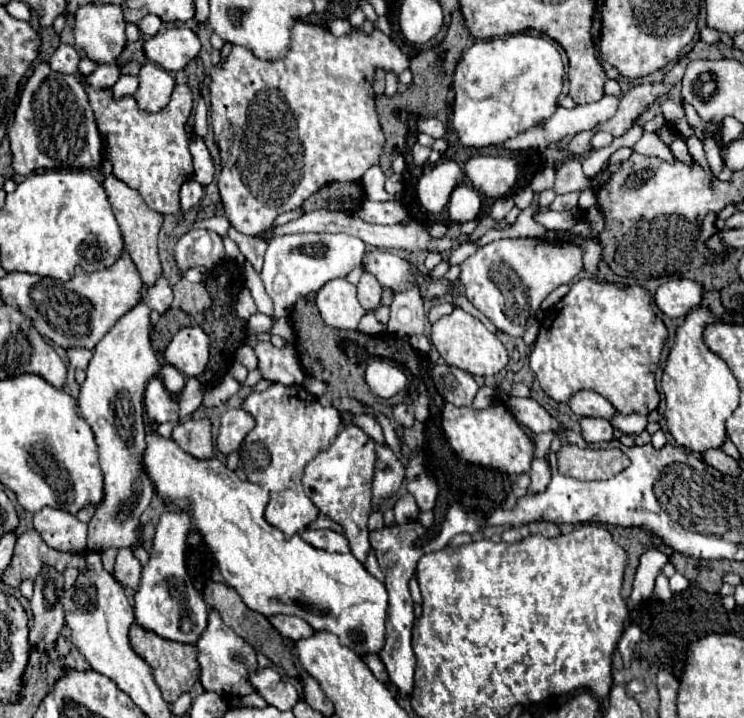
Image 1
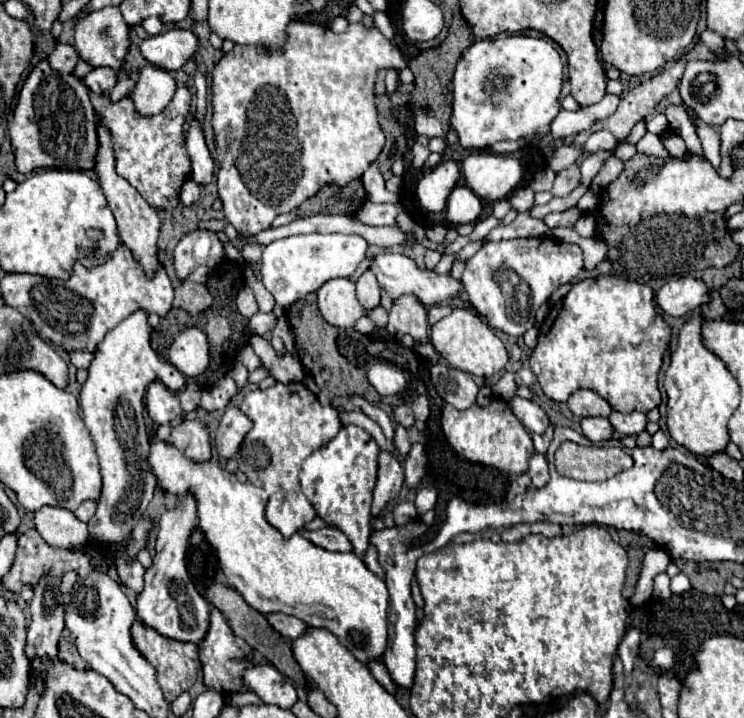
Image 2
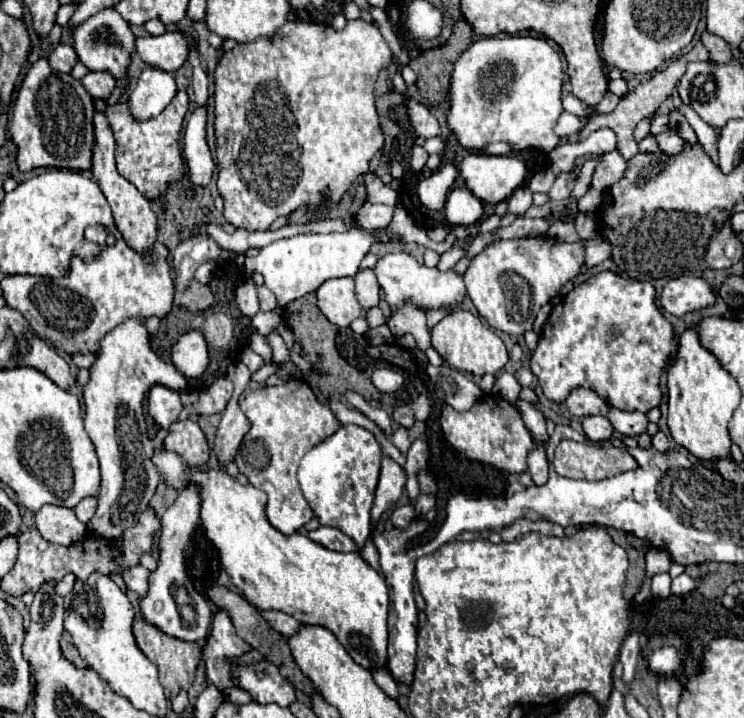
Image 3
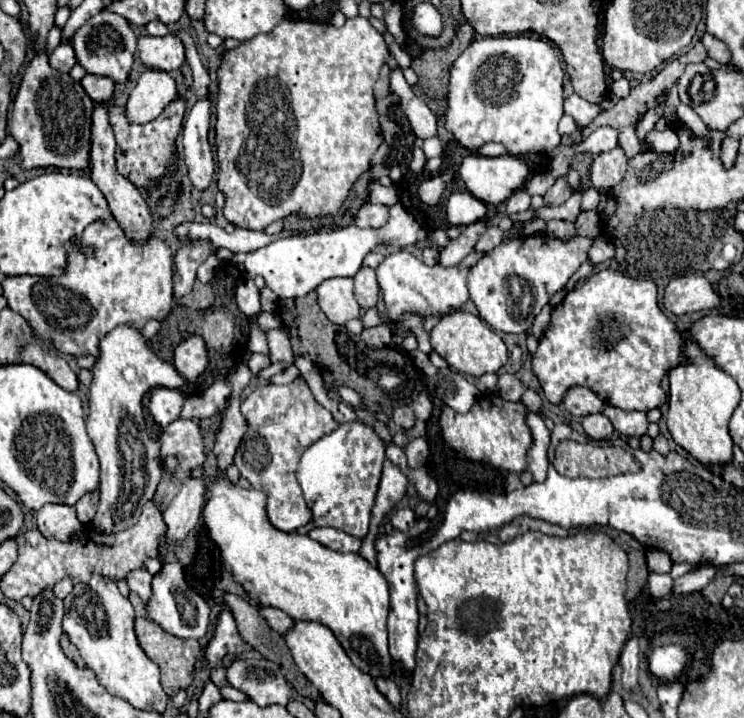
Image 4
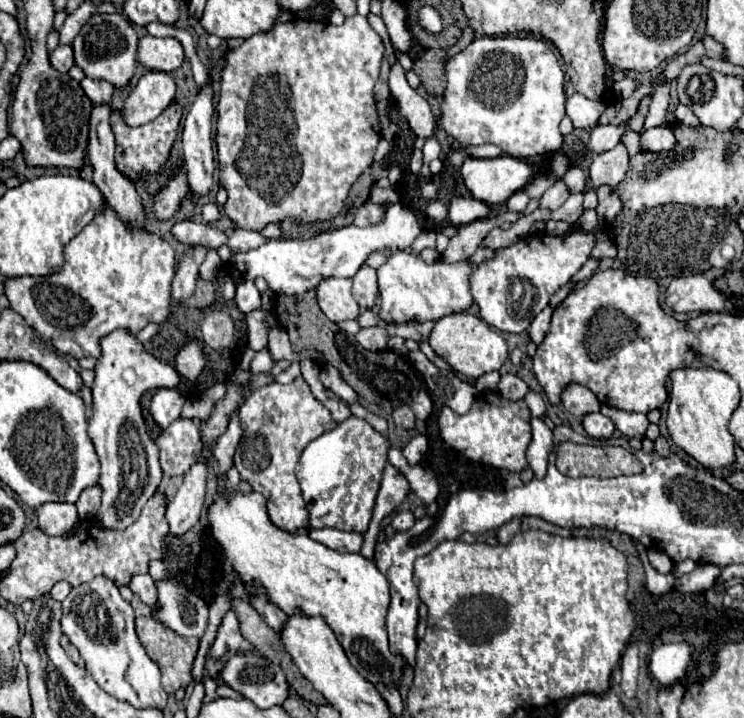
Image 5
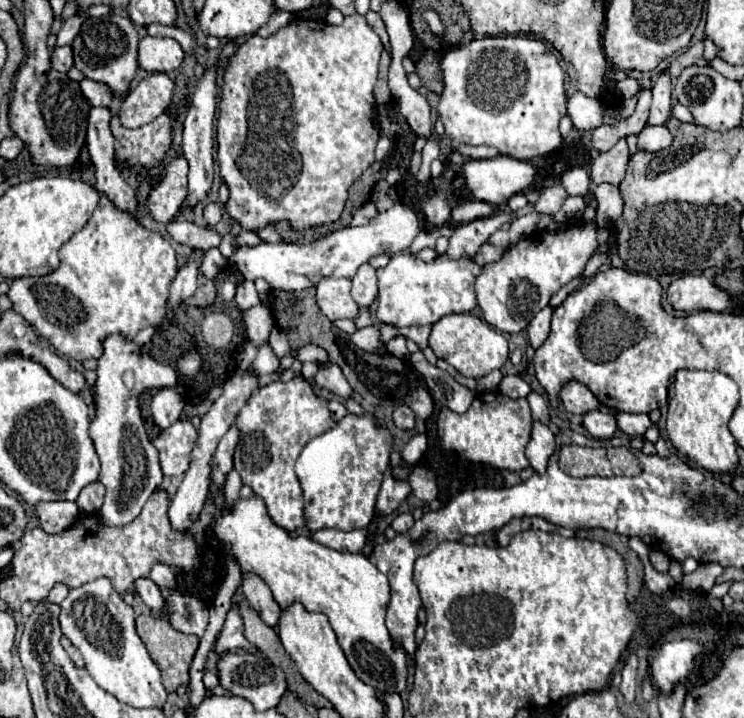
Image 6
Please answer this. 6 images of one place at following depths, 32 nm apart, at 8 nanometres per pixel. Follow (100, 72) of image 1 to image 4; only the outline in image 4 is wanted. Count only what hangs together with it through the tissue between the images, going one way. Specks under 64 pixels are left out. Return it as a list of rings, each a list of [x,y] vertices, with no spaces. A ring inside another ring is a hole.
[[[86,74],[82,78],[82,86],[94,102],[108,102],[114,94],[114,82],[110,78],[100,78],[94,74]]]

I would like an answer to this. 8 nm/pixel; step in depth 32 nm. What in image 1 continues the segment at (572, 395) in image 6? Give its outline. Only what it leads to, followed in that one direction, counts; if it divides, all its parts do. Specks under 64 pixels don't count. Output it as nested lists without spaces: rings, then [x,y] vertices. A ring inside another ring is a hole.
[[[582,390],[582,392],[574,394],[568,404],[570,404],[572,412],[580,418],[594,416],[594,418],[612,420],[612,416],[616,414],[616,408],[604,396],[600,396],[596,392],[588,392],[588,390]]]

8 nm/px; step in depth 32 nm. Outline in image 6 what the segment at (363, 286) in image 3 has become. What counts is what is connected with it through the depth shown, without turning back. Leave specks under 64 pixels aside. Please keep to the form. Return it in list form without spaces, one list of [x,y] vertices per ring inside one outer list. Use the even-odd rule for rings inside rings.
[[[362,264],[352,278],[352,298],[360,308],[370,308],[378,296],[376,270],[370,264]]]

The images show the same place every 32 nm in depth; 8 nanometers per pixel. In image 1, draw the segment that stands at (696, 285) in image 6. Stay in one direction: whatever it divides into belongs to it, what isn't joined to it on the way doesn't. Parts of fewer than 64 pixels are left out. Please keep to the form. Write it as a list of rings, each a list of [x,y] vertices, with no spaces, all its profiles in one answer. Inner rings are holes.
[[[688,278],[670,280],[658,286],[654,302],[670,318],[686,316],[692,308],[696,308],[702,302],[702,286]]]

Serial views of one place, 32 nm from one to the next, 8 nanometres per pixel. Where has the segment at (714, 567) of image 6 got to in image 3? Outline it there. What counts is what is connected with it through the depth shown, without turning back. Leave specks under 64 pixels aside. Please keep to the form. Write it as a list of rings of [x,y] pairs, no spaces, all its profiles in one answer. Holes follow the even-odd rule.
[[[680,574],[674,580],[674,594],[686,594],[686,592],[694,590],[694,586],[696,586],[696,582],[688,574]]]

